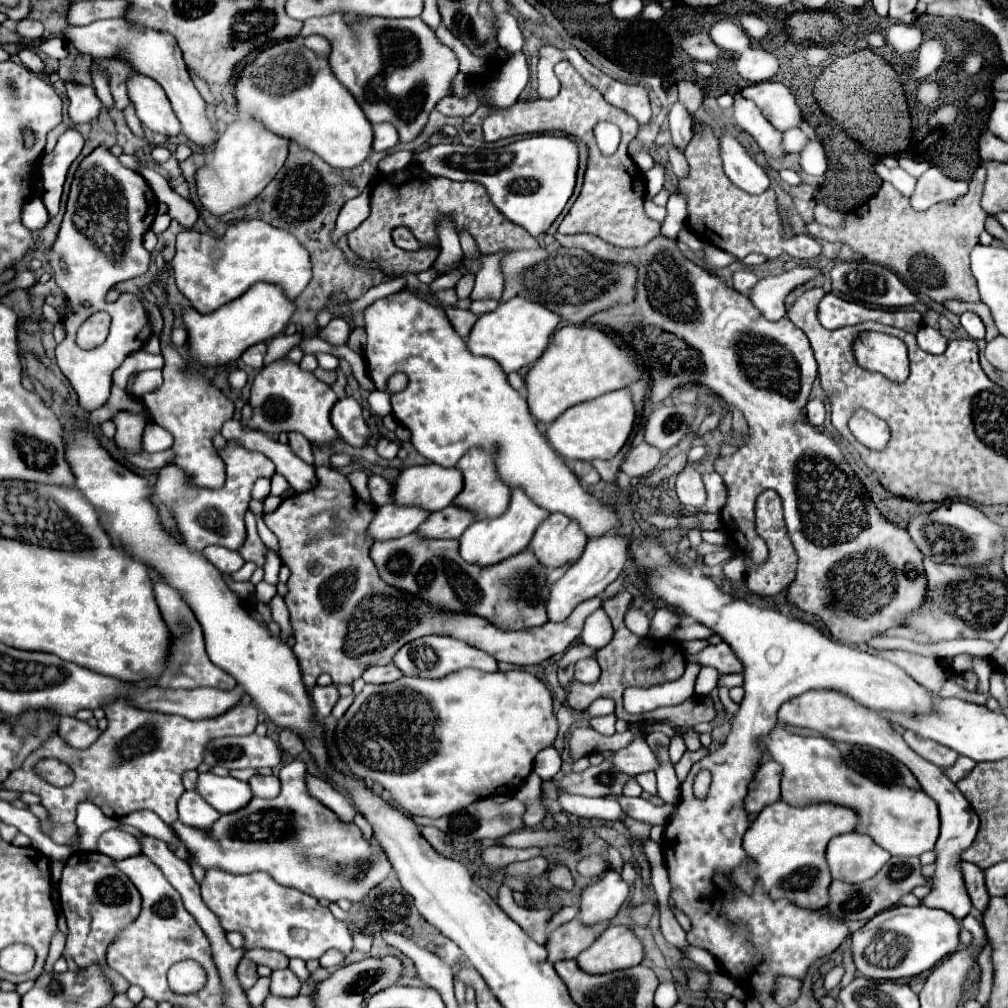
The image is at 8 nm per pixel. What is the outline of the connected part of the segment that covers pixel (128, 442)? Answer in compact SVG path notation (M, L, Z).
M121 412L113 418L115 426L117 426L117 434L115 434L115 442L121 450L129 452L129 454L139 454L143 452L141 448L141 434L145 430L145 420L139 414L129 414L129 412Z

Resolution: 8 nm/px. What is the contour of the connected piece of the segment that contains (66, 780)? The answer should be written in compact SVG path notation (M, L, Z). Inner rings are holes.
M55 758L39 760L35 764L35 772L48 783L57 787L65 787L73 782L73 772L69 770L69 766L65 766L63 762L59 762ZM43 764L45 764L45 771L43 771Z

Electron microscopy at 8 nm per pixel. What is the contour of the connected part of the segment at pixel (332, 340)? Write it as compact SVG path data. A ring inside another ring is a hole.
M331 318L331 322L317 332L317 336L327 340L329 344L341 346L341 344L345 344L345 340L349 336L349 330L351 328L349 328L349 324L343 318Z

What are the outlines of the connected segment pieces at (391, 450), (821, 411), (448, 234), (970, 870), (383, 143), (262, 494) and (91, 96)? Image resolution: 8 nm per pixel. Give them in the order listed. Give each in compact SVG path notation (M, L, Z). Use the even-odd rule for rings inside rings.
M381 438L381 440L377 442L375 450L377 450L377 454L379 454L381 458L393 460L393 458L397 456L397 452L399 452L399 444L397 444L397 442L389 442L387 438Z
M809 400L807 404L807 420L811 426L821 426L825 420L825 406L821 400Z
M443 222L441 230L439 230L439 240L441 240L441 252L433 264L433 268L439 274L447 274L453 268L459 266L459 262L463 260L463 250L459 246L459 236L453 230L451 222Z
M965 862L965 864L961 864L961 872L963 872L965 888L967 888L967 894L973 902L973 906L979 912L983 912L987 908L987 902L989 902L989 894L985 890L985 880L983 880L983 870Z
M377 124L377 126L373 126L373 132L375 132L373 150L377 150L377 152L389 150L389 148L393 148L399 142L397 130L391 124Z
M259 478L253 486L251 497L252 499L256 500L266 499L267 496L269 496L270 494L270 490L271 490L270 479Z
M65 82L65 88L67 88L67 98L71 100L71 104L69 104L71 124L79 126L79 124L93 122L99 118L103 104L91 86Z

